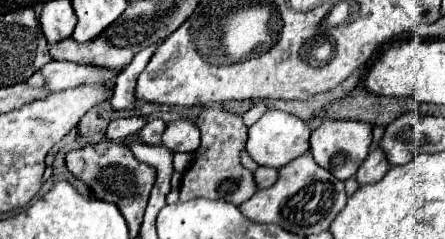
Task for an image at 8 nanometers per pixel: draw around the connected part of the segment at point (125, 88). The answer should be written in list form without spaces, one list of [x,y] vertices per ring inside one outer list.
[[[158,40],[152,46],[140,50],[132,58],[132,62],[126,68],[120,70],[120,74],[114,80],[114,94],[110,98],[110,104],[112,104],[114,110],[128,110],[128,112],[134,110],[134,102],[136,102],[136,98],[134,98],[134,86],[136,86],[136,80],[138,80],[140,72],[146,68],[146,64],[150,62],[150,58],[156,52],[156,48],[158,48],[160,42],[162,40]]]

